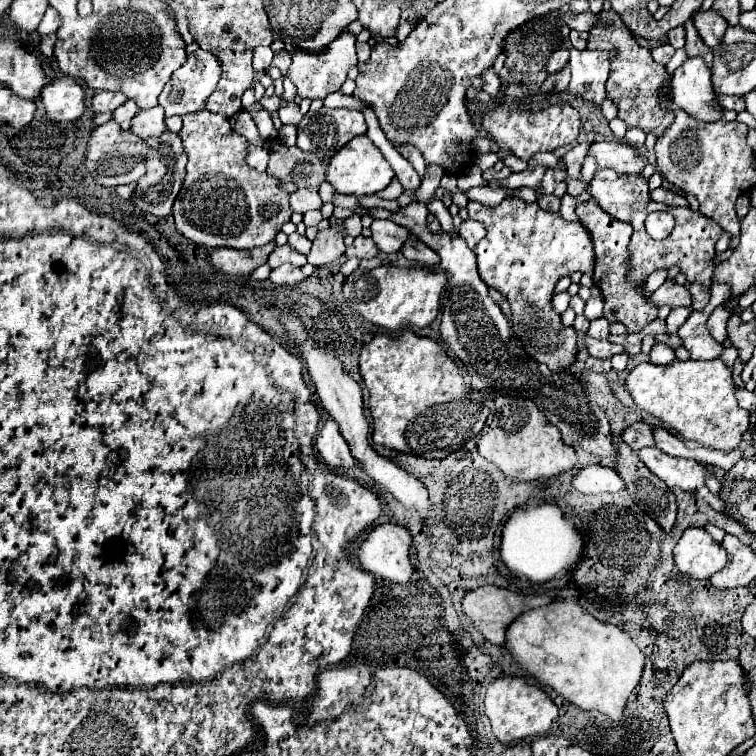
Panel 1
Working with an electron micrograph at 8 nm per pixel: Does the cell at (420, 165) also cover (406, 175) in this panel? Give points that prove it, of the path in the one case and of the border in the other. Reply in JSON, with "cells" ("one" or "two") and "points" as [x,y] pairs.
{"cells":"two","points":[[394,144],[397,151],[412,164],[422,180]]}

